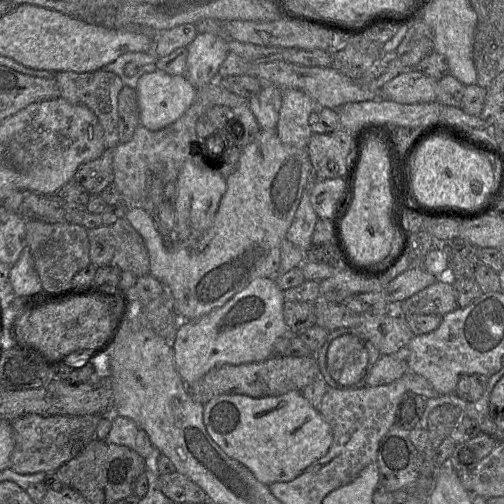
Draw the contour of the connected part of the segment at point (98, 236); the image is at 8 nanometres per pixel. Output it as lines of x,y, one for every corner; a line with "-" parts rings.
126,218
110,225
87,229
89,258
99,266
117,267
137,277
150,273
150,260
141,235

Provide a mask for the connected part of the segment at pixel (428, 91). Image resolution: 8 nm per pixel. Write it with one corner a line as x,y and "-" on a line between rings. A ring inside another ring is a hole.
406,69
382,87
380,96
401,104
434,102
437,82
416,69

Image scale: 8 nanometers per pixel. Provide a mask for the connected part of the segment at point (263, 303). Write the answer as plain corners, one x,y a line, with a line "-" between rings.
274,277
255,278
223,306
213,309
196,320
180,320
174,338
173,352
175,368
185,384
190,385
196,382
219,365
257,363
268,359
276,340
288,333
283,316
285,303
283,292

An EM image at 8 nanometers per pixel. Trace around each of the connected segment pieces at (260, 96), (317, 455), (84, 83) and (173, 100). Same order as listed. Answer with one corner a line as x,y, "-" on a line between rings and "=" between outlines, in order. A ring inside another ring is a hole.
264,83
262,89
248,99
248,106
261,130
275,131
282,104
282,89
=
289,391
275,396
253,398
240,394
219,395
204,405
203,421
213,441
232,459
248,468
255,478
265,484
289,482
307,467
325,456
332,444
332,430
302,395
302,391
=
100,69
92,72
60,71
53,78
58,87
59,98
71,104
86,106
95,114
103,129
106,150
113,150
119,144
118,94
124,86
120,77
=
160,70
142,75
135,89
138,100
140,125
150,131
162,130
172,125
196,102
195,87
186,75
172,76

